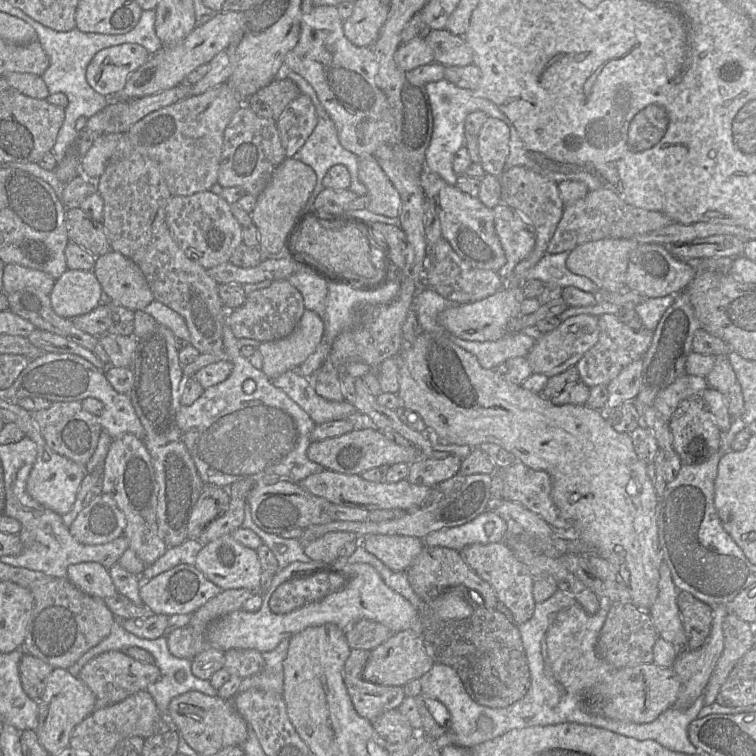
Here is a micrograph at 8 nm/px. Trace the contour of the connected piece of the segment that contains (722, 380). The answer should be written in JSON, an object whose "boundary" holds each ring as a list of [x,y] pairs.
{"boundary":[[[728,355],[715,356],[714,367],[706,378],[710,387],[725,396],[732,419],[740,418],[744,413],[744,399],[741,385],[730,364]]]}

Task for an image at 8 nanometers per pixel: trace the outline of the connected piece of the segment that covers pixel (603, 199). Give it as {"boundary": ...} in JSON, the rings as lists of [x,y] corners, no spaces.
{"boundary":[[[604,185],[576,202],[566,205],[547,253],[559,254],[565,251],[571,253],[577,246],[607,238],[632,238],[637,235],[661,229],[675,223],[674,220],[660,211],[638,208],[627,203],[611,187]]]}

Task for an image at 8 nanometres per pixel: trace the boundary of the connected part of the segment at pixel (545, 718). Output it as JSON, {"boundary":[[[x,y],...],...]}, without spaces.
{"boundary":[[[557,589],[548,599],[536,603],[532,617],[518,626],[531,674],[530,687],[520,700],[507,707],[491,708],[478,704],[468,694],[459,675],[453,668],[442,663],[435,663],[432,669],[419,679],[421,692],[425,697],[439,700],[448,709],[450,713],[448,733],[451,734],[452,744],[472,747],[513,729],[532,726],[578,723],[604,728],[604,726],[607,726],[607,722],[615,723],[612,719],[588,714],[580,707],[582,691],[605,680],[617,669],[601,659],[596,651],[600,631],[612,604],[609,599],[600,598],[599,610],[590,615],[570,592],[562,589]]]}

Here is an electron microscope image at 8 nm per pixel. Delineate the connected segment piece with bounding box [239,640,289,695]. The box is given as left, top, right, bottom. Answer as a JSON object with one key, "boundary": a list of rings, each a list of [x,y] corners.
{"boundary":[[[284,640],[274,650],[263,652],[263,669],[256,675],[242,679],[239,692],[257,689],[281,695],[284,678],[283,662],[287,655],[288,643],[288,640]]]}

